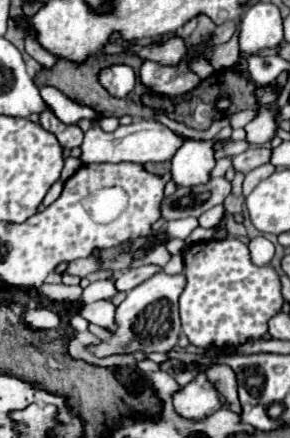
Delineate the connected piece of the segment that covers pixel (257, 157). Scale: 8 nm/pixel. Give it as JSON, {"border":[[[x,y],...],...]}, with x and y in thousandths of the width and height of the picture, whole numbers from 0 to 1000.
{"border":[[[914,336],[852,340],[852,345],[838,345],[831,354],[803,358],[803,381],[810,381],[810,390],[859,395],[859,390],[872,390],[872,386],[893,381],[893,377],[928,372],[928,363],[934,363],[934,340],[914,340]]]}

